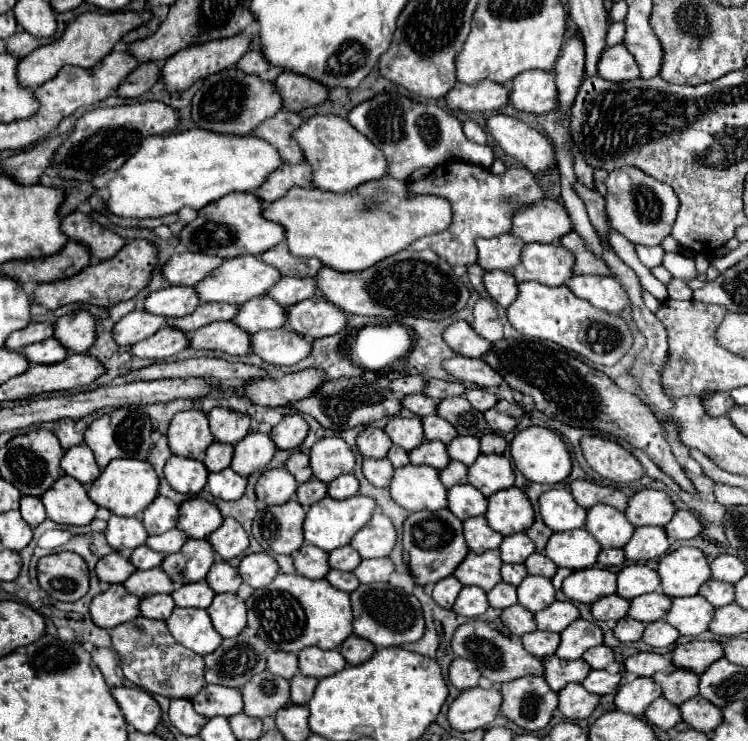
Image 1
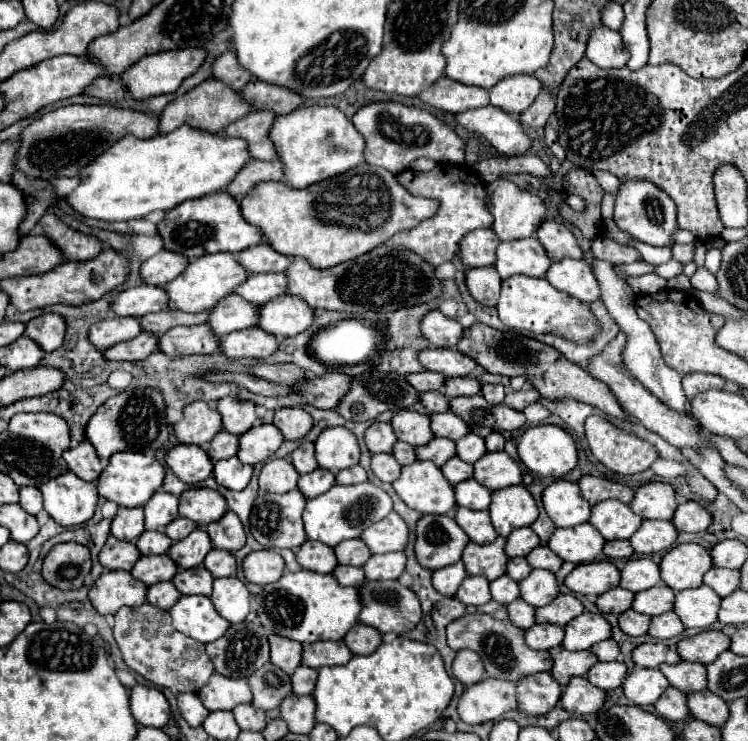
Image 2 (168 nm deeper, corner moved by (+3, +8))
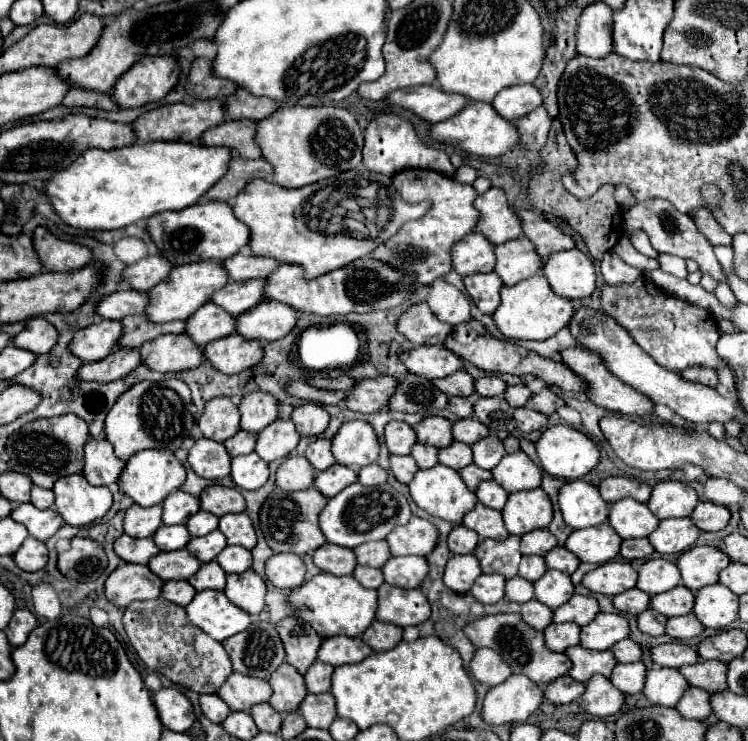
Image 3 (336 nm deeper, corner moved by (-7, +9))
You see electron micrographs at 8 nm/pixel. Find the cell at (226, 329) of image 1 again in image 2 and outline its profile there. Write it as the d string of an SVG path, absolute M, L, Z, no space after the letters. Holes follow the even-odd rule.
M210 324L178 326L160 336L160 350L170 358L186 354L214 354L220 352L220 338L212 332Z

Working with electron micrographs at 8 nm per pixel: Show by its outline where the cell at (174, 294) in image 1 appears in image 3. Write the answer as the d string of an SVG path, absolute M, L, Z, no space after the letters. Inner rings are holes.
M114 291L100 299L96 305L96 313L102 319L116 319L120 321L126 315L140 315L144 313L144 303L146 303L146 293L140 291Z

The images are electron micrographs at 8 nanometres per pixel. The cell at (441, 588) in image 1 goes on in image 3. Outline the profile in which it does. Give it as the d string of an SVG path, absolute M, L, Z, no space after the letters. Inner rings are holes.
M474 553L468 555L452 555L446 563L444 583L456 593L468 593L476 577L480 575L480 563Z

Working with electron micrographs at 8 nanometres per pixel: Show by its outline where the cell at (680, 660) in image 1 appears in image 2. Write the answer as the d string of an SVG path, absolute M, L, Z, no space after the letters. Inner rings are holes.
M708 630L692 638L680 640L678 654L682 660L708 665L722 654L722 650L728 650L728 646L730 646L730 638L726 634Z

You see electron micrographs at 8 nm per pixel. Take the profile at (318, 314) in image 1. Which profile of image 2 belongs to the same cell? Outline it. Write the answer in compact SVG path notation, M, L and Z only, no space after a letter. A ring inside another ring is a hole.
M284 294L260 306L258 326L266 328L266 332L278 338L288 338L308 330L314 318L314 308L310 308L306 300L302 300L300 296Z

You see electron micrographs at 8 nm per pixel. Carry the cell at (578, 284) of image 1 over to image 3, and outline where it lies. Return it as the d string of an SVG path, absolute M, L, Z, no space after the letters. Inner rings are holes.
M578 249L552 253L540 273L548 279L550 289L556 295L568 299L590 297L596 289L596 273L592 261Z

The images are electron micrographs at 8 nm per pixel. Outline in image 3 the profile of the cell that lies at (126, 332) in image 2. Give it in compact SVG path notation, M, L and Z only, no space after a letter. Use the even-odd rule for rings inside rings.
M100 321L76 331L68 349L80 361L92 363L108 357L110 351L114 349L112 343L116 343L118 337L120 337L120 321Z

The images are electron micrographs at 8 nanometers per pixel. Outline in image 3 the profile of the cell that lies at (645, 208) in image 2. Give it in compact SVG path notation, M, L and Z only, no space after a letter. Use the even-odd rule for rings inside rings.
M652 199L652 203L636 203L632 209L626 211L624 217L624 225L628 231L646 231L650 237L652 247L658 253L670 253L670 255L678 255L682 259L694 259L698 263L698 269L702 273L708 273L712 279L716 279L718 283L726 283L726 275L722 271L722 265L718 263L712 245L708 243L708 239L704 239L704 235L700 235L700 231L696 229L696 225L692 223L692 219L686 213L680 213L672 207L672 203L664 201L664 199Z

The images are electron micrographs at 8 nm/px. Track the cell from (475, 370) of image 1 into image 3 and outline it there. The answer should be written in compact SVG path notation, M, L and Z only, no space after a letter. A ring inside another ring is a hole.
M436 345L414 347L400 355L400 363L404 363L404 367L410 373L426 379L446 377L462 369L460 357L452 355L452 351L448 351L446 347L436 347Z

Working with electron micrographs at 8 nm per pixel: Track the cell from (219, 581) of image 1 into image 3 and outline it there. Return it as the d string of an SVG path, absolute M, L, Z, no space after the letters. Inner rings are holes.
M228 545L224 551L216 557L220 567L230 575L230 573L244 573L246 569L252 567L252 553L240 545Z

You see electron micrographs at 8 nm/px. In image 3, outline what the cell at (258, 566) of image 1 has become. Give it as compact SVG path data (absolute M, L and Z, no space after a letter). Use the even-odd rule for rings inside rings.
M278 553L266 563L266 577L280 589L296 589L304 583L306 567L298 555Z

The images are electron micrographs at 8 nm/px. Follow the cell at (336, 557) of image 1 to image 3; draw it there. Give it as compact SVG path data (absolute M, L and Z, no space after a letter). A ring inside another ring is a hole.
M364 543L364 547L354 549L358 557L358 565L368 565L368 567L382 567L392 555L388 543Z

